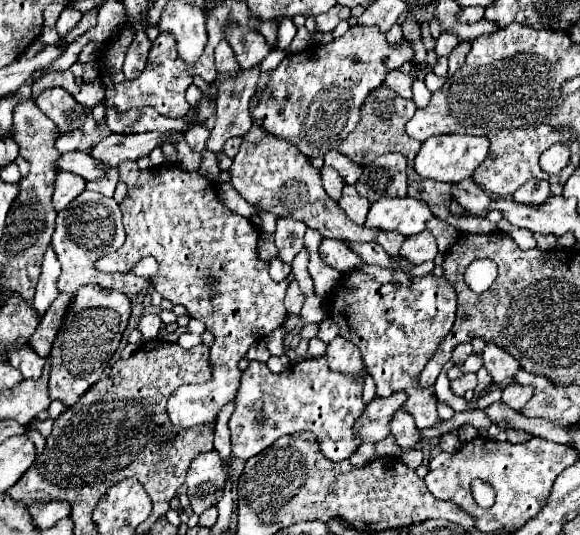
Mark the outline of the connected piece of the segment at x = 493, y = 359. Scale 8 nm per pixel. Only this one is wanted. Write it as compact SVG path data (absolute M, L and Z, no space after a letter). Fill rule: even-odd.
M488 343L484 349L484 367L492 377L492 383L496 385L508 385L516 377L520 365L516 359L512 359L510 353L502 351L500 347Z

